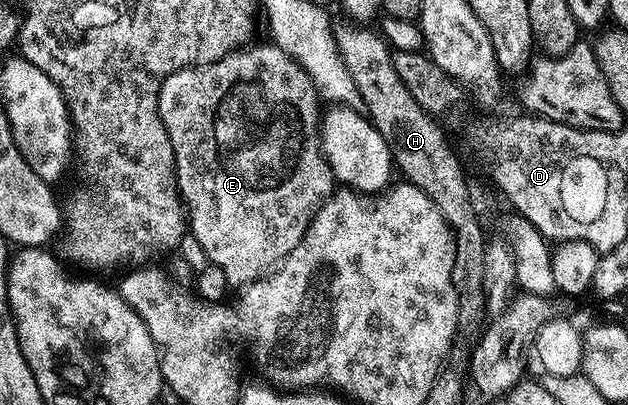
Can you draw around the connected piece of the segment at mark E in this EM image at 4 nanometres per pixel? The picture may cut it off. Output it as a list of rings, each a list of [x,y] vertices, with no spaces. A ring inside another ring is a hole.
[[[249,44],[244,48],[232,50],[227,56],[223,56],[206,66],[190,66],[188,70],[175,72],[163,80],[161,91],[157,93],[157,111],[163,120],[163,128],[167,128],[167,136],[171,140],[173,172],[177,179],[177,193],[187,211],[188,233],[193,234],[195,240],[199,240],[199,248],[203,248],[203,252],[207,252],[210,263],[220,268],[223,276],[227,276],[230,287],[233,288],[237,288],[237,286],[241,288],[246,284],[260,282],[263,278],[272,274],[281,265],[282,258],[286,258],[301,243],[307,228],[313,223],[311,216],[297,216],[297,214],[287,216],[285,214],[287,206],[291,210],[299,208],[301,212],[307,214],[307,206],[299,198],[289,198],[289,186],[281,188],[281,134],[287,132],[287,128],[291,126],[291,104],[295,106],[297,114],[299,114],[299,110],[303,110],[303,120],[307,124],[313,122],[315,110],[323,110],[323,102],[318,97],[311,76],[298,64],[296,59],[288,55],[287,52],[280,50],[276,44],[268,44],[269,46],[253,45]]]

